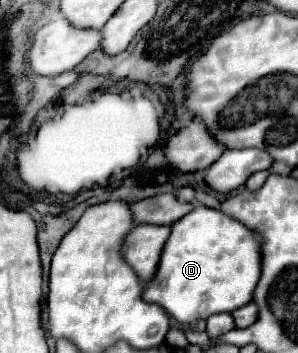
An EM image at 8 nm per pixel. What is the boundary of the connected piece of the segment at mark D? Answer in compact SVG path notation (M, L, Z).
M196 205L194 211L172 223L172 233L162 249L160 263L156 267L154 277L144 285L142 299L148 303L160 305L168 317L172 317L180 325L198 323L216 313L232 313L252 301L252 291L260 277L260 237L248 231L236 219L222 215L216 209L208 209L204 205Z

